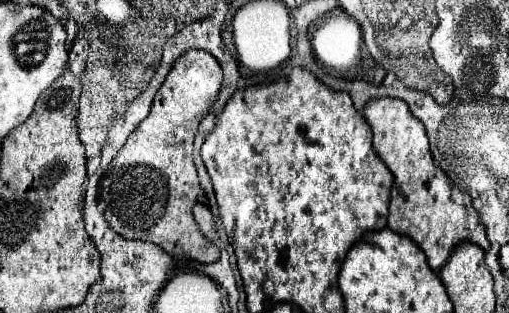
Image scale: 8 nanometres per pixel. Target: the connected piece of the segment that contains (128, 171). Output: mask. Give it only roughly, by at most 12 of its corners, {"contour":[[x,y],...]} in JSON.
{"contour":[[183,53],[99,181],[125,239],[213,263],[193,137],[221,65]]}

